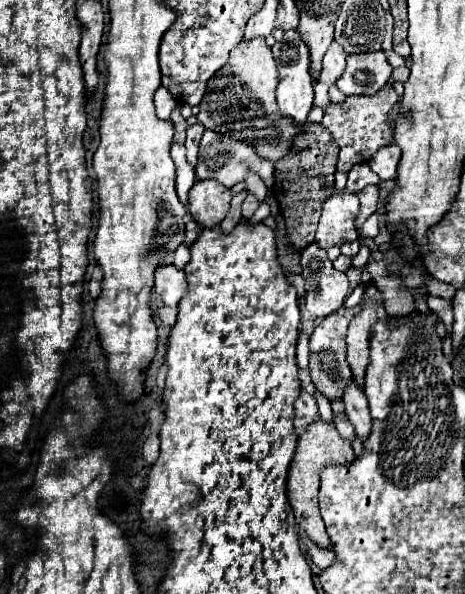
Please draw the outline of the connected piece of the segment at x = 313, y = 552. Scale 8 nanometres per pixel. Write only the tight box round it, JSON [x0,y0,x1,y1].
[303,537,333,569]

